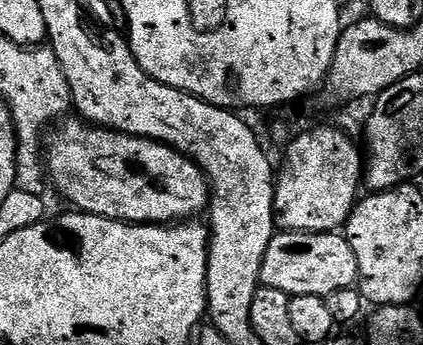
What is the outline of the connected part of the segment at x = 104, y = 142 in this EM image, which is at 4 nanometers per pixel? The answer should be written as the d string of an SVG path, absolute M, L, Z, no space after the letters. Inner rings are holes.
M81 116L70 117L63 117L49 131L50 139L47 137L44 142L44 161L53 189L55 186L74 205L71 207L75 211L95 214L101 218L114 218L118 222L174 224L179 220L193 219L190 218L193 214L201 210L203 213L209 207L212 193L210 183L206 181L206 175L200 167L182 151L164 142L155 142L153 138L135 138L119 130L95 126Z

